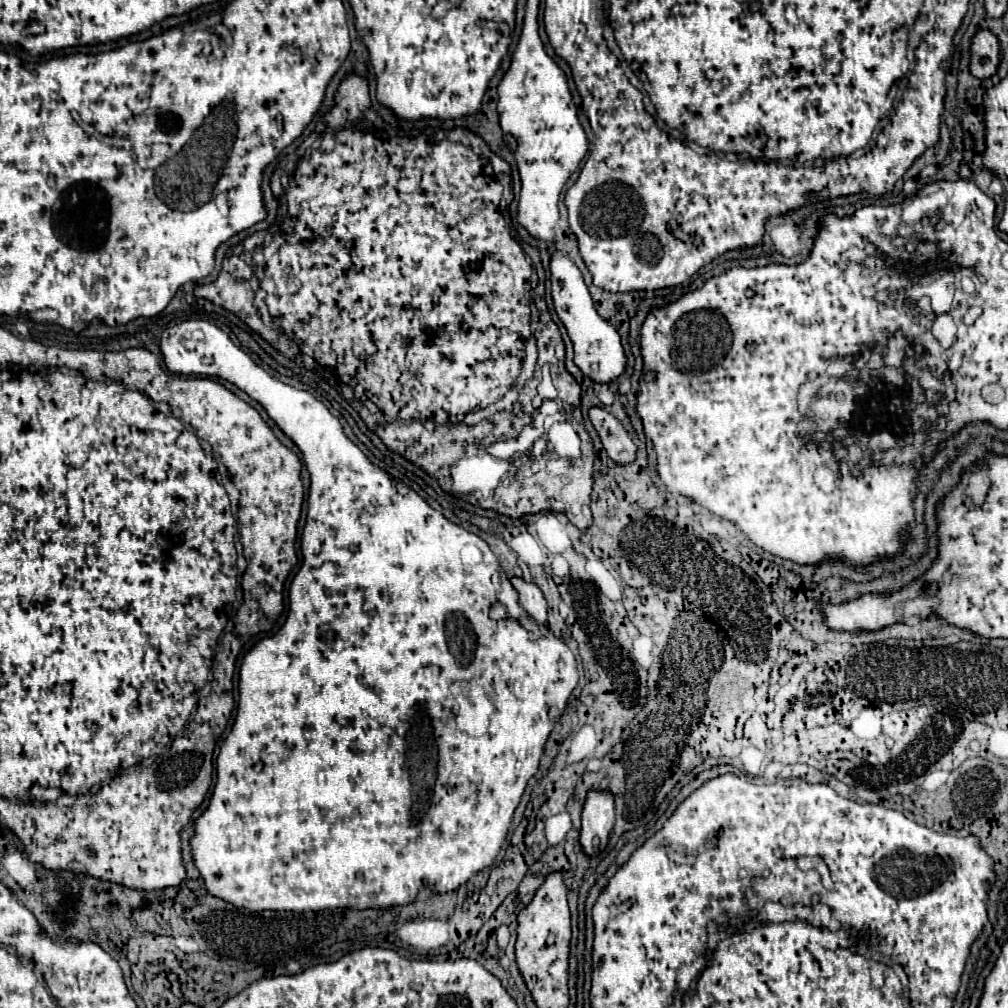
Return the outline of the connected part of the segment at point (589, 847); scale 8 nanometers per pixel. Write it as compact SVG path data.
M592 791L586 797L582 811L580 845L586 855L596 857L606 849L614 827L614 801L610 793Z

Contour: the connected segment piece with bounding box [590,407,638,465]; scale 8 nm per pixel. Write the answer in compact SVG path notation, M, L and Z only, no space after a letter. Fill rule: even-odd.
M594 407L594 409L590 409L590 421L600 435L608 457L616 465L630 465L636 461L638 447L630 439L624 425L614 415L610 415L606 409Z

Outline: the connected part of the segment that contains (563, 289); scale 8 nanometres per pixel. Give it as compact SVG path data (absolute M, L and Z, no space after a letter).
M554 253L550 261L550 271L552 271L554 307L568 331L568 337L574 343L574 363L594 383L602 385L602 383L616 381L626 371L626 355L624 355L620 333L610 321L602 319L596 313L588 287L582 279L582 273L568 257L564 257L562 253Z

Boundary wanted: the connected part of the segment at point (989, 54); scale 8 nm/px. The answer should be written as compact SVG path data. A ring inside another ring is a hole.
M988 29L978 31L972 39L972 63L970 63L972 75L978 79L990 79L992 75L998 73L1000 61L1002 49L998 37Z

